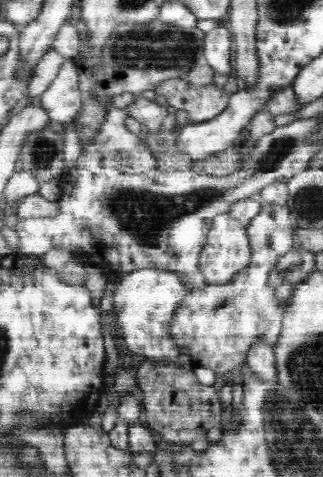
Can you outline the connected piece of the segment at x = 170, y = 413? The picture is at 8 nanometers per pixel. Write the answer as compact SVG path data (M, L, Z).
M145 361L138 367L135 373L138 388L138 397L142 401L142 421L146 426L154 431L158 439L169 441L182 446L198 446L202 445L208 433L208 429L212 427L222 426L222 403L219 394L214 386L202 385L193 370L186 370L177 363L159 362L158 365L150 361Z

